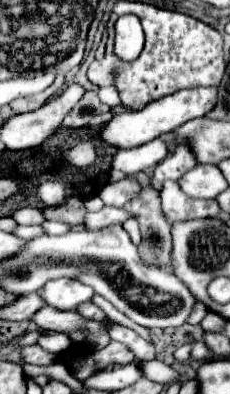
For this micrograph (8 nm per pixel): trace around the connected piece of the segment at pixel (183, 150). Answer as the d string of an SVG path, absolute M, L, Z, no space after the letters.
M179 145L169 157L165 157L157 167L155 167L155 175L151 179L153 187L159 191L161 189L161 183L171 179L171 181L177 181L185 171L193 169L195 163L193 163L193 153L189 151L189 147L185 145Z

